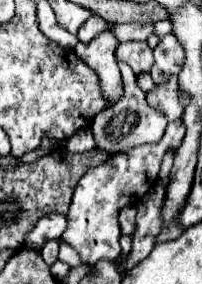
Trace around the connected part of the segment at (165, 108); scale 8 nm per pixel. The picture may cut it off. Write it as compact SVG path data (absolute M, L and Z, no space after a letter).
M173 75L169 79L169 83L165 87L157 87L153 89L151 93L147 93L147 103L163 113L169 121L175 121L175 119L181 119L183 115L183 105L179 103L179 85L177 85L177 77Z

